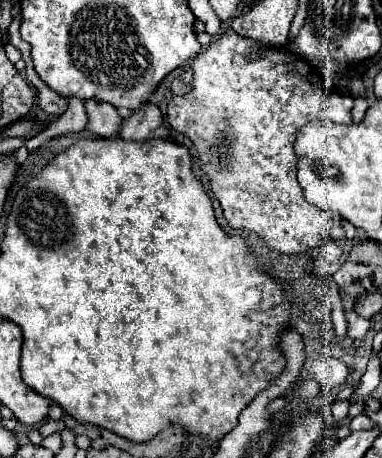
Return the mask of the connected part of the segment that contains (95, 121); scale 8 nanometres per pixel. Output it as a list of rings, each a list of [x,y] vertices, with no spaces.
[[[86,100],[86,112],[88,112],[88,130],[104,138],[118,136],[122,118],[112,104],[98,102],[98,100]]]

